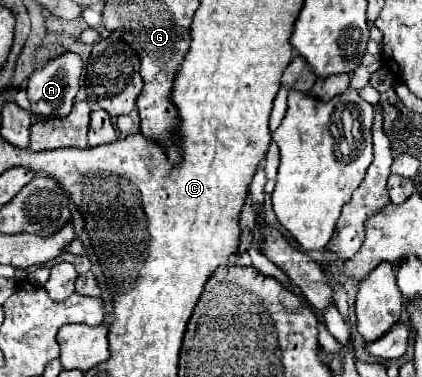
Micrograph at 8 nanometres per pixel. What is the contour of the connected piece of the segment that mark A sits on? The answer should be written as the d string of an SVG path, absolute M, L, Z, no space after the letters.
M63 52L57 58L51 58L43 68L37 68L27 82L27 92L31 100L31 112L35 116L67 116L71 112L81 76L81 58L73 52Z

